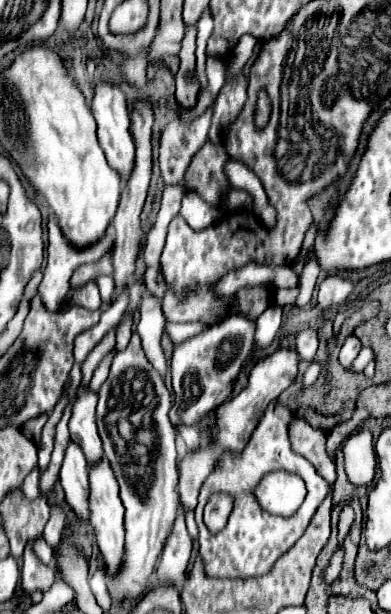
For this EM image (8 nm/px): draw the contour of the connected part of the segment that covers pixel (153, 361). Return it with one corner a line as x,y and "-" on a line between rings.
146,291
140,301
140,323
136,325
136,333
142,339
142,349
148,363
160,373
160,377
166,377
166,359
160,347
160,335
164,325
166,321
160,309
160,299

